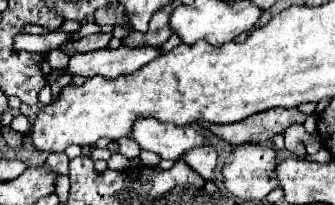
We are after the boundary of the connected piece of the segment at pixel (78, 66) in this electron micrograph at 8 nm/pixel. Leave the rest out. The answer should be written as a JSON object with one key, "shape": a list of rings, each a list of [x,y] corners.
{"shape":[[[122,44],[116,50],[96,50],[88,54],[74,54],[70,58],[70,64],[64,72],[68,74],[80,74],[86,78],[92,78],[96,74],[114,80],[126,74],[132,74],[152,62],[154,58],[160,56],[160,48],[152,46],[126,46]]]}

